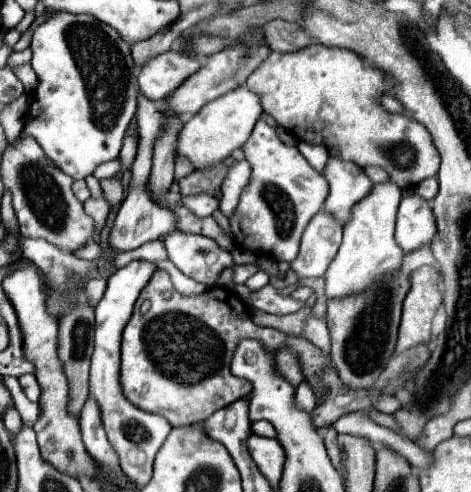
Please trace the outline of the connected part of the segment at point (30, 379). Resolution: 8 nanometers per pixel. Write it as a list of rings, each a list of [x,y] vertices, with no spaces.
[[[28,373],[28,375],[22,375],[22,377],[20,377],[20,385],[22,385],[22,389],[24,389],[24,393],[26,393],[26,397],[28,397],[30,401],[38,401],[40,387],[38,387],[34,375],[30,375],[30,373]]]

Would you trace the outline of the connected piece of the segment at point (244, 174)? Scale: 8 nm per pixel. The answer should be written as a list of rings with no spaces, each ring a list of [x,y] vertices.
[[[236,161],[230,171],[228,177],[222,183],[222,199],[220,199],[220,211],[224,217],[232,217],[236,211],[236,203],[240,199],[240,193],[244,191],[244,187],[248,185],[250,179],[250,165],[246,161]]]

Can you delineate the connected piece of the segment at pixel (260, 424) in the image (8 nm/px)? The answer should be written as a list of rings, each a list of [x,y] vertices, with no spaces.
[[[266,420],[253,422],[251,424],[251,430],[253,433],[257,435],[268,437],[268,438],[276,438],[277,435],[273,425]]]

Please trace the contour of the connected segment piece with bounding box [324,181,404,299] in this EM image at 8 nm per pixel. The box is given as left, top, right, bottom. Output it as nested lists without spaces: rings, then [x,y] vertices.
[[[374,183],[372,191],[352,207],[350,219],[344,225],[344,241],[324,275],[328,299],[360,293],[384,273],[400,269],[404,251],[400,251],[400,245],[394,239],[394,221],[400,199],[402,189],[396,187],[396,183]]]

